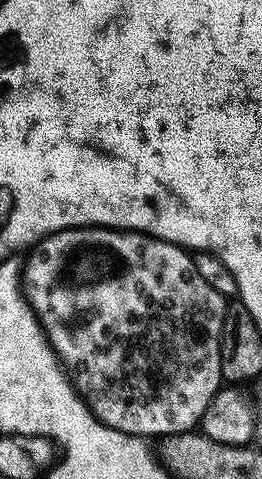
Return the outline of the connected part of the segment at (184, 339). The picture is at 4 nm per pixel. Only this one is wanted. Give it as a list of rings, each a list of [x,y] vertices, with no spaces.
[[[66,228],[46,236],[34,245],[31,258],[21,274],[24,293],[35,317],[43,327],[43,333],[51,343],[51,349],[58,356],[76,392],[83,397],[91,413],[105,426],[121,430],[130,436],[166,438],[176,436],[179,432],[190,432],[202,421],[203,415],[211,405],[211,399],[219,393],[224,383],[221,374],[221,326],[227,313],[228,301],[197,272],[192,253],[175,244],[166,244],[164,240],[154,240],[139,232],[125,232],[113,228]]]

